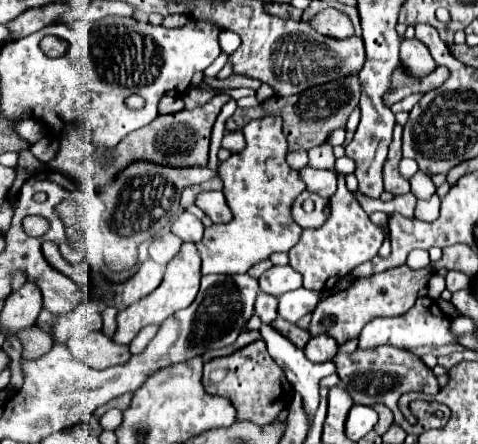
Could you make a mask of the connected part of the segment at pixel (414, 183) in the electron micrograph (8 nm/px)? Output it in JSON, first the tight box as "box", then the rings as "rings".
{"box":[409,171,435,199],"rings":[[[417,171],[409,181],[411,181],[411,191],[415,193],[417,199],[429,199],[435,193],[435,185],[431,181],[431,176],[425,175],[423,171]]]}

